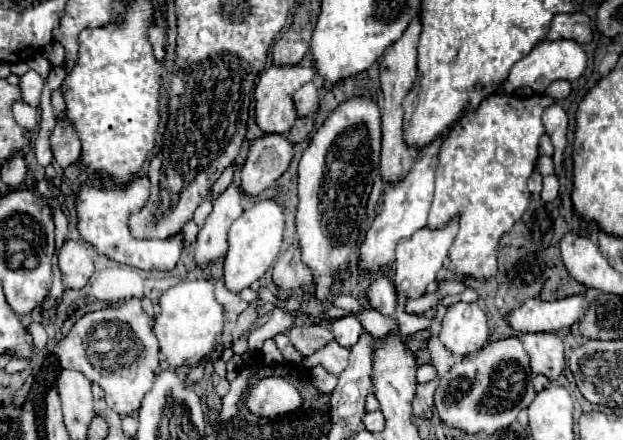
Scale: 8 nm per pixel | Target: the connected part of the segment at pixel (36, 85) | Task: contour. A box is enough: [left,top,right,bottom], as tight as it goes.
[19,70,43,108]

